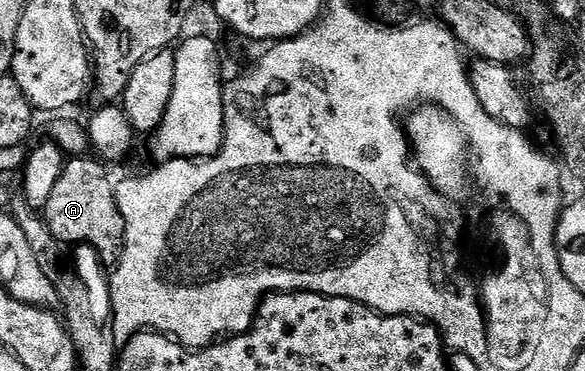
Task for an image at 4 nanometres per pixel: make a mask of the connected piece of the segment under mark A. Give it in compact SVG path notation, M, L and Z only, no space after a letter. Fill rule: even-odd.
M73 156L66 161L59 184L55 184L51 200L47 200L43 217L61 242L91 246L106 263L116 264L121 258L121 249L125 247L125 225L117 207L115 182L100 166L102 163L91 157Z

